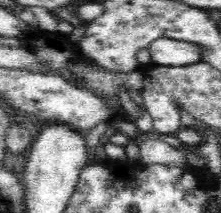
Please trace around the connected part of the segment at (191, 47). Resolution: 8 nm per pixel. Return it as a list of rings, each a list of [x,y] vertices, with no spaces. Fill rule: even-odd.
[[[162,37],[152,41],[147,49],[157,67],[176,68],[204,62],[204,47],[191,42]]]

